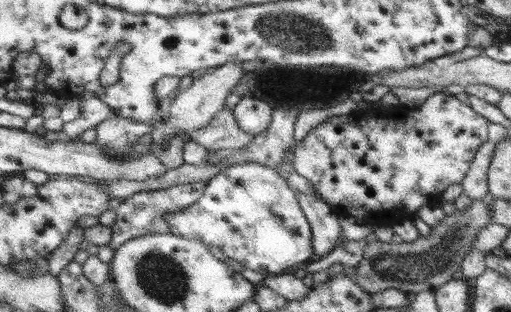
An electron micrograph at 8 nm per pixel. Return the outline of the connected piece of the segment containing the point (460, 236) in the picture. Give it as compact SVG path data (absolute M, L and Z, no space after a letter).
M493 197L483 199L483 201L472 201L467 211L455 211L451 215L445 215L445 219L437 225L431 225L431 231L426 237L419 236L413 242L403 242L394 240L390 243L381 242L374 234L365 238L364 257L361 263L351 271L350 276L359 285L359 288L366 293L373 294L382 290L397 289L401 292L417 294L426 290L434 290L441 285L448 283L453 273L459 274L460 261L471 251L473 238L477 236L483 226L491 223L491 209L487 207L487 202L491 202Z

